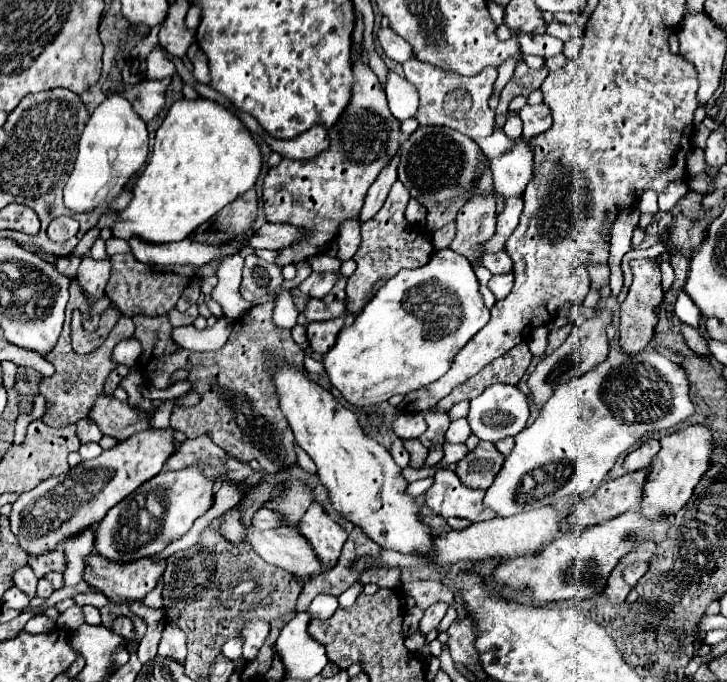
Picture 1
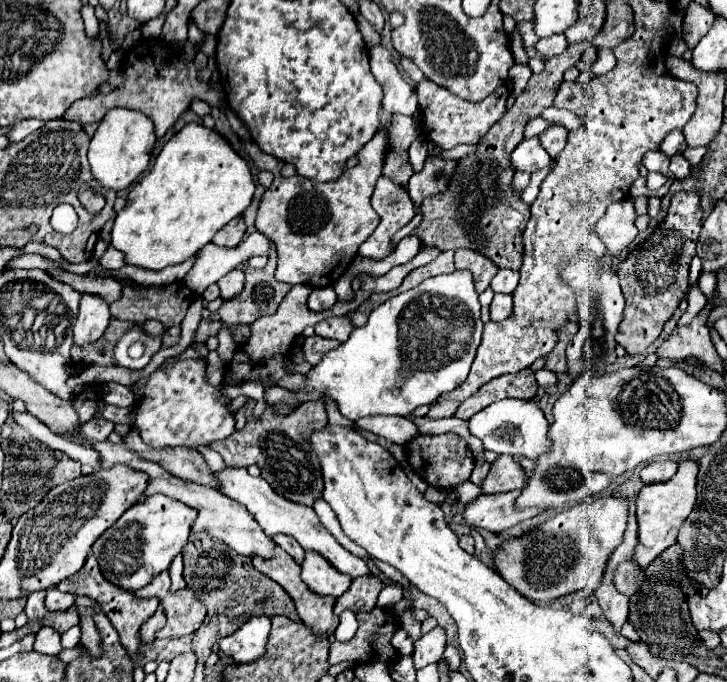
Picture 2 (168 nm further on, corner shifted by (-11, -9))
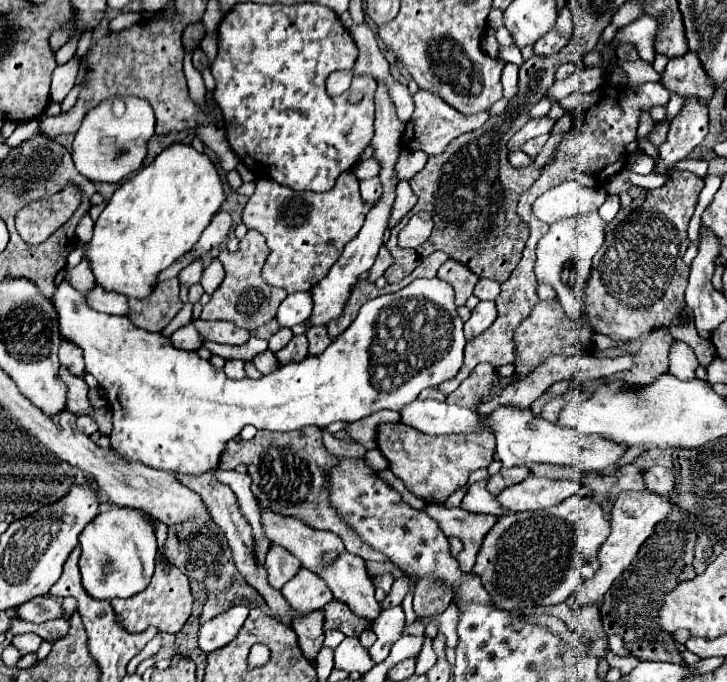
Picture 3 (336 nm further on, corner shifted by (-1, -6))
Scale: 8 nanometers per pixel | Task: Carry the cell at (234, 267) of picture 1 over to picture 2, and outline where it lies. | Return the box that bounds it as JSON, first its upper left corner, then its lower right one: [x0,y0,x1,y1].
[217,268,245,300]

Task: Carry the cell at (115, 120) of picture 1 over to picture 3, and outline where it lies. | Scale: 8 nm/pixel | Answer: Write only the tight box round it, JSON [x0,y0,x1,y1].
[71,97,155,183]

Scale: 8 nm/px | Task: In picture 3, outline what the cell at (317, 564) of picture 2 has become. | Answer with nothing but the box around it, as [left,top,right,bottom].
[281,569,333,615]

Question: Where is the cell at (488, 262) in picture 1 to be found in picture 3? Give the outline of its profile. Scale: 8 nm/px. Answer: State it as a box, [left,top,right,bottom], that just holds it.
[473,279,499,301]

